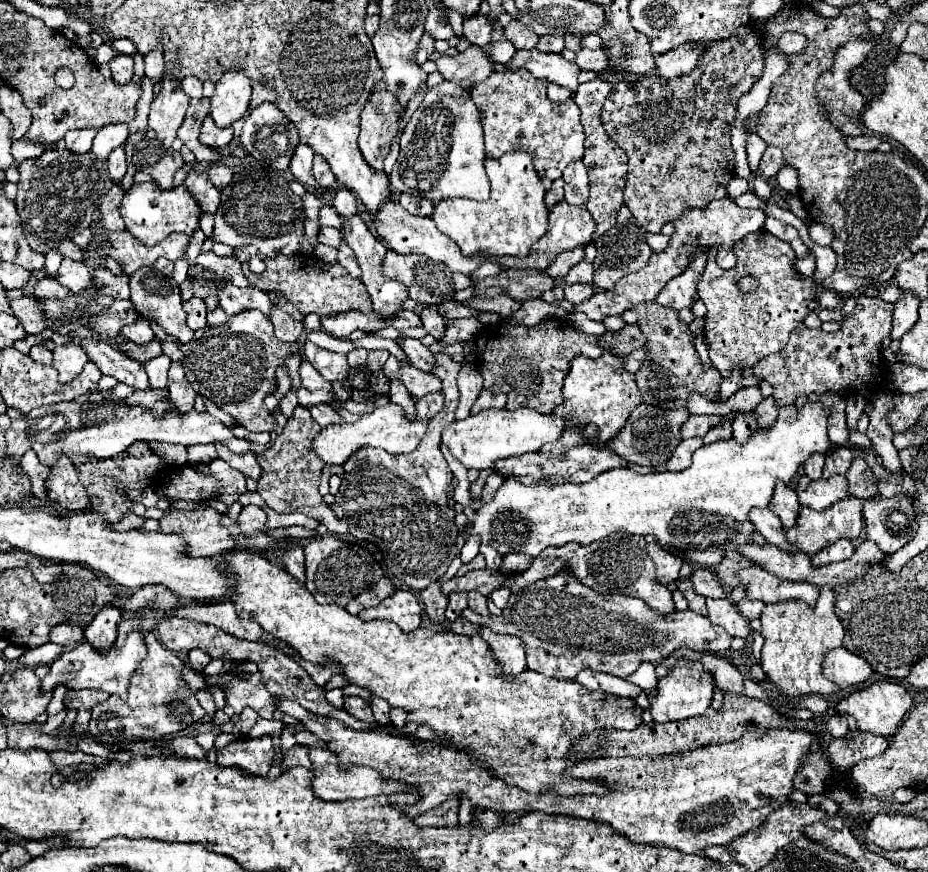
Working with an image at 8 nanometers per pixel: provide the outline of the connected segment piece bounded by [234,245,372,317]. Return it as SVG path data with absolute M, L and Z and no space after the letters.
M250 245L234 249L234 257L240 261L242 271L244 271L246 279L250 281L250 285L264 293L278 293L278 295L286 297L302 315L316 313L320 317L326 317L326 315L338 315L338 313L346 313L346 311L362 311L362 313L372 311L370 297L368 297L366 289L358 283L360 279L350 277L348 271L340 263L328 265L328 263L320 261L316 255L290 255L290 257L276 255L272 259L264 257L266 271L262 275L254 275L248 269L248 259L254 257L256 253L258 253L256 247L250 247Z

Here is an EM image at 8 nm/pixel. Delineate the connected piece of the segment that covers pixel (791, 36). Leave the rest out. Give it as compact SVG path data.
M786 32L786 35L782 35L782 39L780 39L780 47L786 49L788 53L802 49L802 45L806 45L806 37L800 33Z

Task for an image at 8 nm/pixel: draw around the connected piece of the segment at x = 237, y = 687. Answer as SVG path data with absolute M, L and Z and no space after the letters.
M230 673L224 675L204 675L206 687L220 687L226 695L226 703L234 709L236 715L242 713L244 707L252 707L264 719L280 719L284 725L298 725L296 719L282 715L274 703L270 703L270 693L262 687L262 675L254 673L248 679L234 677Z

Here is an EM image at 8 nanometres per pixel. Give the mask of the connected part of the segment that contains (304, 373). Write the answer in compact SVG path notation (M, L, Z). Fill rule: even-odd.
M308 361L300 365L300 377L302 377L302 387L306 389L326 389L326 391L332 389L332 383L326 381Z

